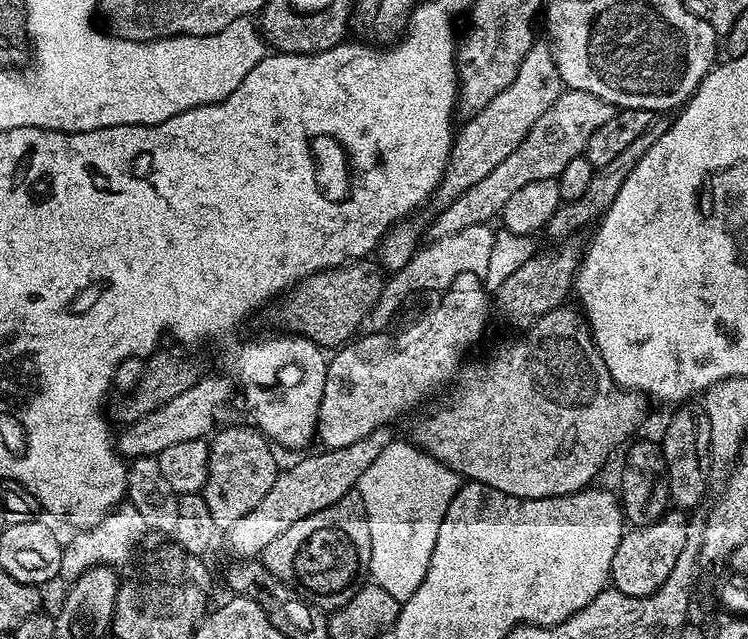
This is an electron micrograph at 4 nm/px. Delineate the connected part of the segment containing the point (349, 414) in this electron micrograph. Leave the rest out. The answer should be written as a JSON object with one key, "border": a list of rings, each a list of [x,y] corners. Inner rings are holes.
{"border":[[[475,272],[470,274],[458,274],[458,278],[454,278],[454,282],[450,282],[448,288],[443,289],[439,293],[437,302],[433,308],[428,308],[416,321],[413,322],[409,328],[404,328],[396,337],[392,340],[392,345],[388,348],[387,335],[384,334],[367,334],[368,336],[361,335],[359,338],[353,339],[351,342],[335,349],[331,353],[328,360],[328,369],[326,370],[326,386],[324,387],[324,393],[322,394],[322,406],[320,407],[320,413],[318,414],[318,422],[316,423],[316,436],[318,440],[321,440],[325,449],[329,448],[341,448],[342,446],[350,446],[354,442],[358,442],[358,438],[364,438],[366,434],[370,434],[374,430],[391,425],[391,420],[399,418],[403,412],[408,412],[416,403],[420,400],[420,395],[423,392],[428,392],[431,388],[436,388],[444,379],[447,378],[448,372],[452,372],[460,364],[460,359],[464,356],[464,351],[479,338],[484,332],[484,323],[488,320],[488,308],[490,312],[490,292],[480,285],[481,277]]]}

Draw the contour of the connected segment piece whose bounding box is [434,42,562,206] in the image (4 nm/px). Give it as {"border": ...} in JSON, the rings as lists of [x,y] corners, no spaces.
{"border":[[[536,42],[526,58],[522,58],[522,64],[518,66],[518,72],[514,80],[510,82],[494,98],[490,99],[487,105],[476,116],[469,116],[463,121],[464,125],[459,125],[452,142],[452,153],[448,159],[448,168],[444,171],[444,178],[440,182],[440,187],[434,193],[434,200],[437,205],[443,206],[454,202],[474,182],[482,182],[502,158],[506,158],[526,138],[526,134],[554,106],[554,102],[560,97],[562,85],[558,66],[552,57],[552,49],[547,43]]]}

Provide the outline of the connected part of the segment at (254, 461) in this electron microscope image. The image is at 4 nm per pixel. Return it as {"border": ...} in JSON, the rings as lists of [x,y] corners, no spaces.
{"border":[[[245,424],[217,431],[210,440],[208,477],[202,495],[206,506],[210,506],[210,518],[214,518],[220,530],[234,526],[234,522],[250,514],[250,510],[266,498],[278,475],[274,448],[268,437],[259,428]]]}

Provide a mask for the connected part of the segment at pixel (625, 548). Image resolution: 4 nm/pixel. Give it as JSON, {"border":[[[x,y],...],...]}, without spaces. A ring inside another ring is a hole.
{"border":[[[669,510],[653,524],[625,531],[618,550],[614,550],[611,587],[630,598],[642,598],[658,591],[666,578],[670,578],[670,570],[674,570],[674,562],[678,562],[678,554],[682,554],[682,546],[686,544],[690,520],[684,516],[687,515],[683,511]]]}

